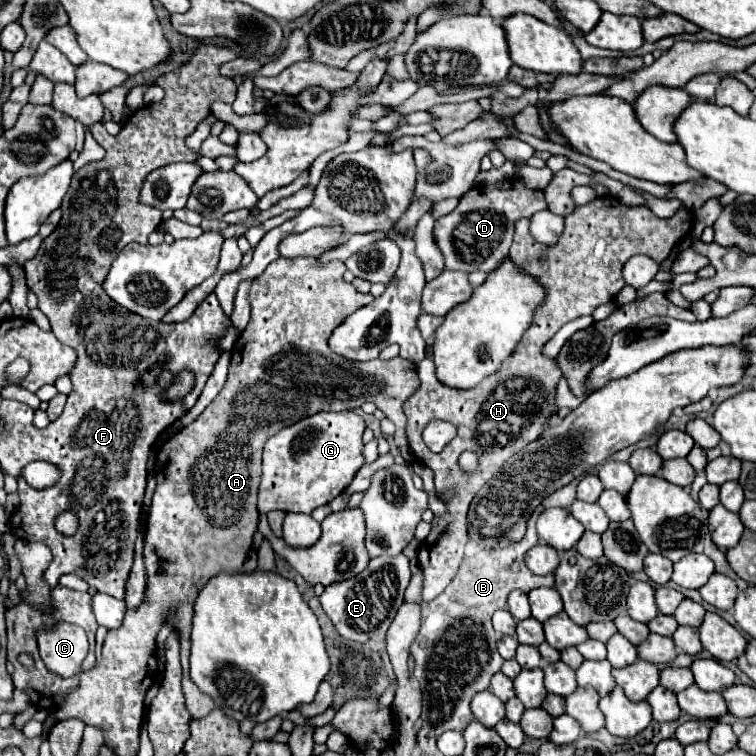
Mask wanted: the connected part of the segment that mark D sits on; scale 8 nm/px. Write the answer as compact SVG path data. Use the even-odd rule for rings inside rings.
M518 177L494 185L474 185L466 195L460 197L458 207L452 213L440 217L434 223L436 245L444 255L446 269L464 273L490 273L508 255L514 223L522 217L532 217L534 213L544 209L548 209L544 191L528 189Z

